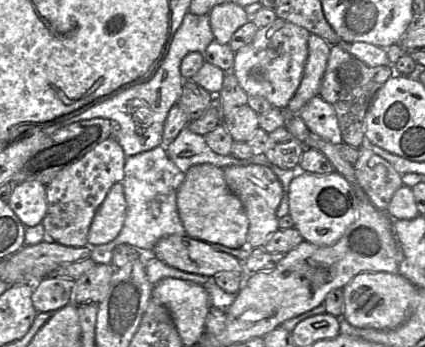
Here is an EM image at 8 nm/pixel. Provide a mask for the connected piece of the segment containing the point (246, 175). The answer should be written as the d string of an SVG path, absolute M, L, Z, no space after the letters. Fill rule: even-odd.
M257 164L228 166L223 171L228 188L241 201L249 221L247 246L250 249L262 248L268 238L279 229L276 211L282 200L283 188L278 177L268 167Z

